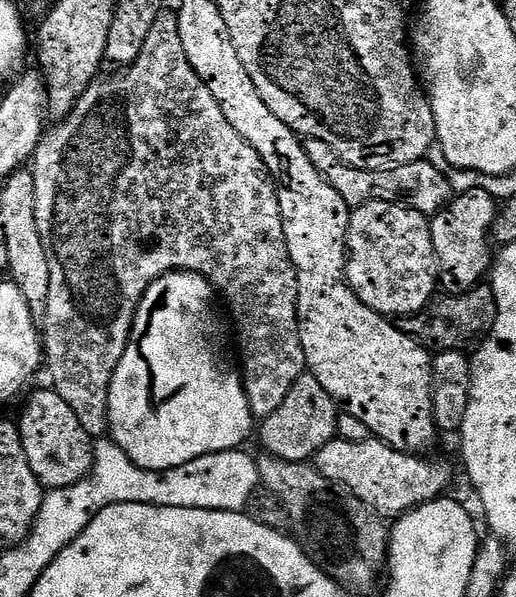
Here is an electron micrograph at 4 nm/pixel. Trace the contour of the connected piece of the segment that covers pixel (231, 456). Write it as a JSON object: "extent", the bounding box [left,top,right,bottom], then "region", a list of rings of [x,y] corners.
{"extent":[151,450,261,512],"region":[[[233,450],[231,452],[217,452],[215,456],[206,456],[203,460],[199,461],[198,466],[189,467],[187,470],[174,470],[169,474],[157,477],[152,484],[152,491],[156,493],[156,498],[151,503],[156,503],[157,500],[164,500],[164,508],[189,508],[190,510],[210,510],[211,512],[244,512],[247,509],[247,504],[251,502],[252,495],[255,494],[256,488],[261,487],[261,480],[259,476],[259,468],[256,465],[255,459],[252,456],[247,456],[247,451]]]}

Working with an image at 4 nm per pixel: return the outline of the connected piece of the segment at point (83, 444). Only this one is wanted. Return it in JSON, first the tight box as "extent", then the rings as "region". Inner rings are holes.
{"extent":[18,390,89,490],"region":[[[53,390],[36,392],[28,400],[28,407],[24,410],[21,420],[18,420],[20,441],[26,450],[26,458],[45,489],[53,490],[64,487],[74,487],[84,482],[84,472],[88,472],[88,436],[89,429],[86,426],[78,426],[80,420],[74,420],[70,410],[58,410],[58,404],[62,398]],[[42,412],[58,412],[58,416],[64,416],[60,420],[40,420]],[[38,424],[50,424],[52,428],[38,426]]]}

